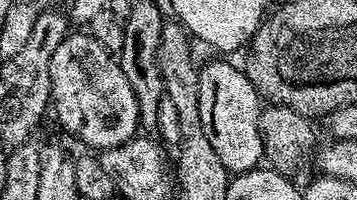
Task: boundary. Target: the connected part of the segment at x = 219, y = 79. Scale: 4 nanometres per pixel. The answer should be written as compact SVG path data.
M217 58L214 64L202 67L199 71L199 114L203 117L203 130L207 130L207 138L211 141L211 146L215 154L219 154L219 162L230 174L239 172L250 172L262 163L265 155L263 138L261 137L261 109L263 101L258 96L255 86L249 81L240 67L228 64L228 59Z

